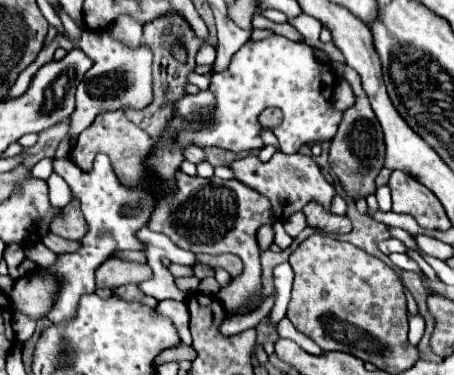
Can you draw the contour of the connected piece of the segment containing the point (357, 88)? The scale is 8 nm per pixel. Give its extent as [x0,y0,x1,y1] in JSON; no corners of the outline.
[329,66,385,200]

